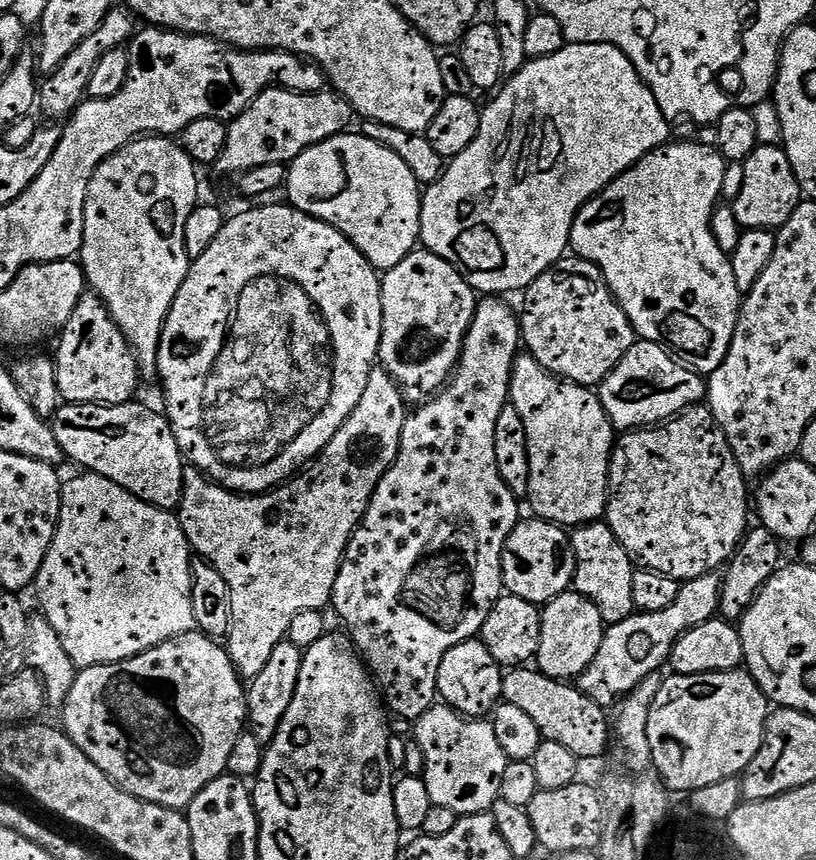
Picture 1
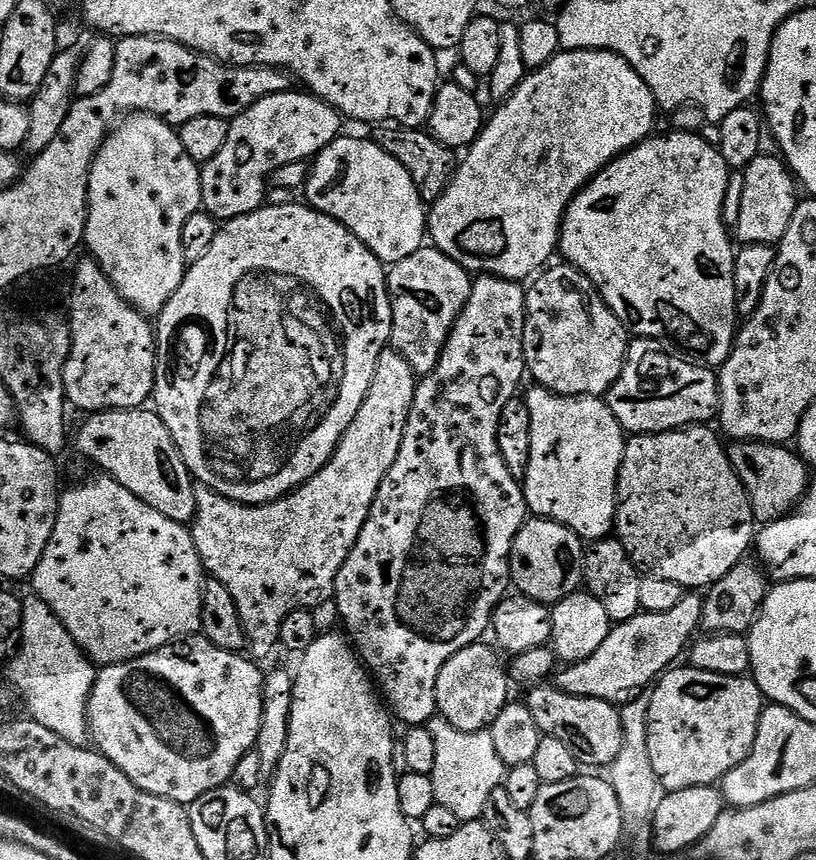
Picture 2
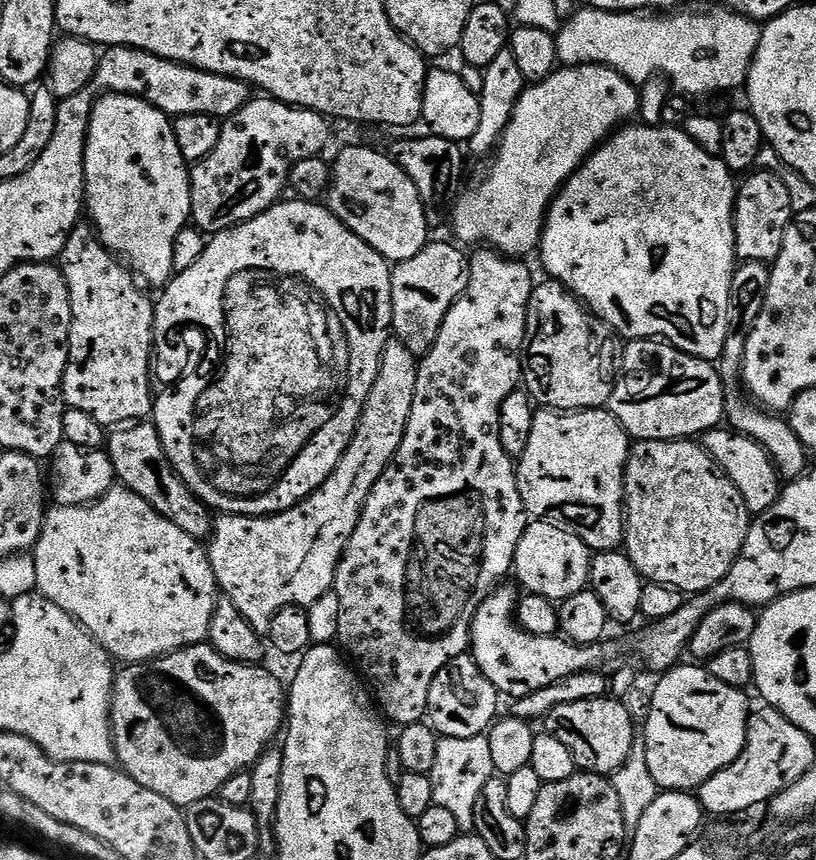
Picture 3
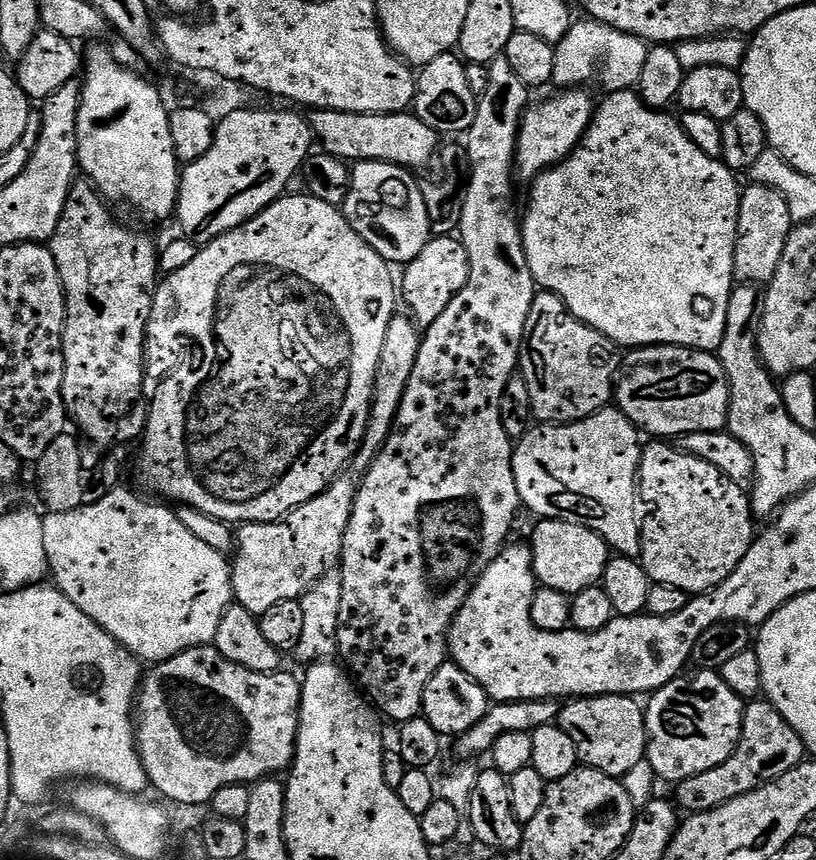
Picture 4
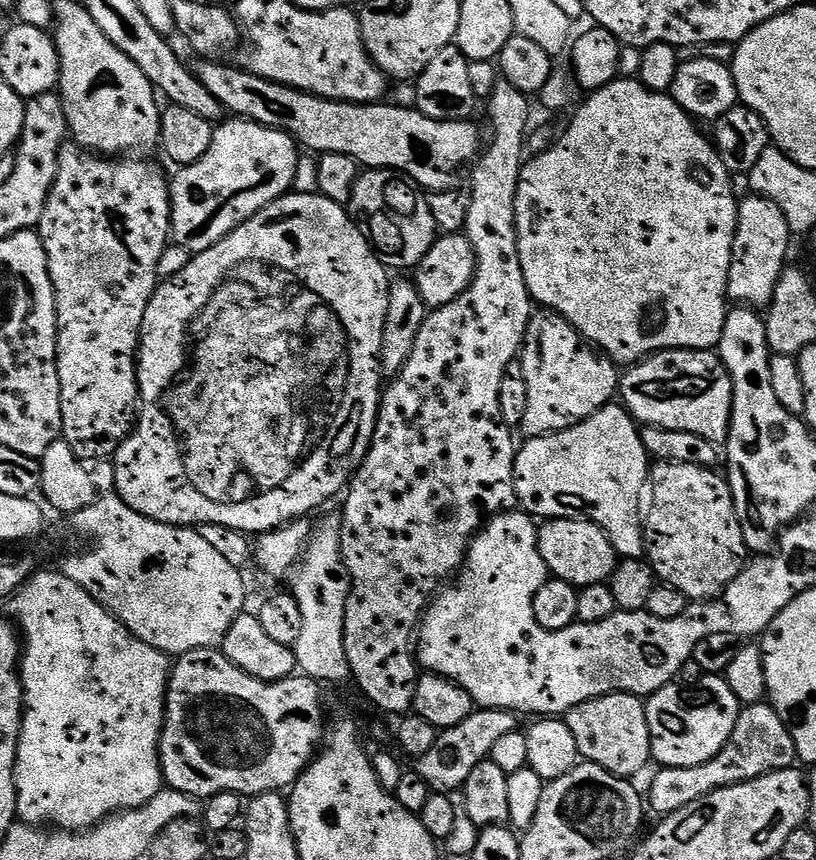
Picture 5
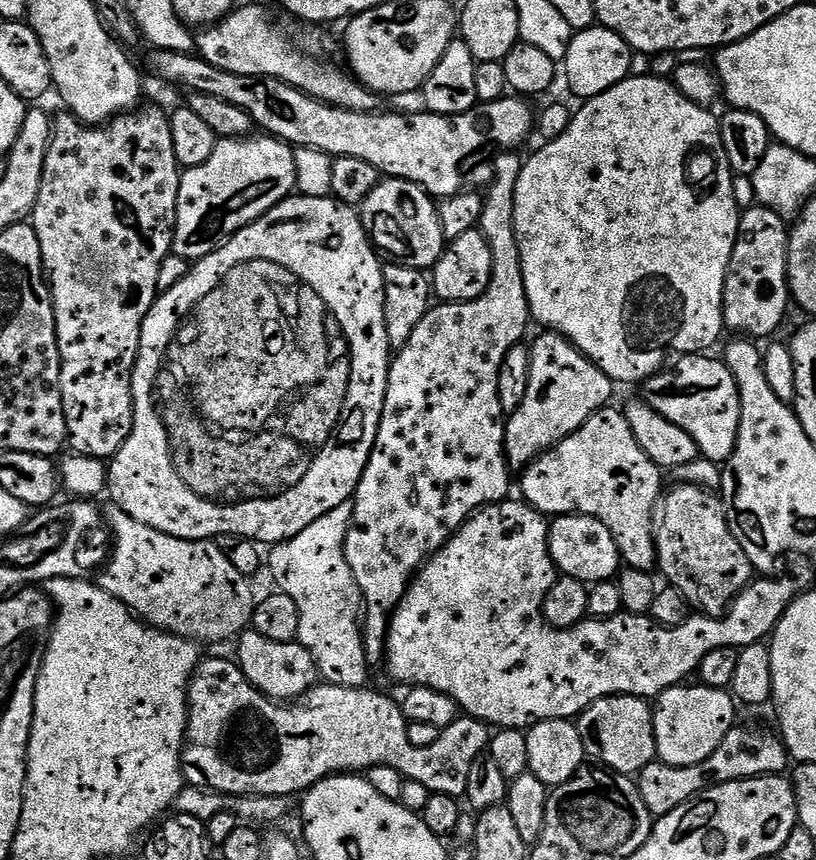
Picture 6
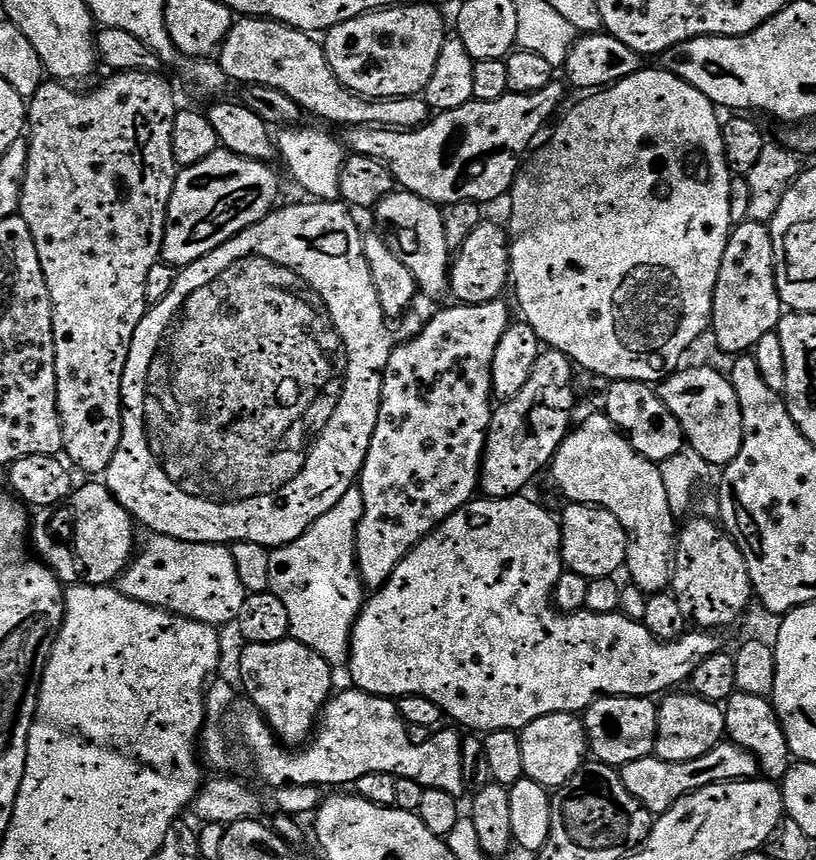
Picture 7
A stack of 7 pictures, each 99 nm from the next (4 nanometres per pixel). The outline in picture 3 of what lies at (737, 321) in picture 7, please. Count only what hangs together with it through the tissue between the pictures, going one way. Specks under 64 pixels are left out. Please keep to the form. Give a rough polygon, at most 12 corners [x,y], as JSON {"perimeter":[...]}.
{"perimeter":[[756,170],[736,194],[736,258],[771,265],[790,190]]}

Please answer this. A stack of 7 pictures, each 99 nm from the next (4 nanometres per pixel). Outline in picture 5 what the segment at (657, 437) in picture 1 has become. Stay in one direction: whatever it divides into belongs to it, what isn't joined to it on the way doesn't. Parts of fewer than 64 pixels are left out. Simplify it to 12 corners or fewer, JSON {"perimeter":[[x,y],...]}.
{"perimeter":[[650,468],[657,581],[711,602],[750,559],[719,471]]}

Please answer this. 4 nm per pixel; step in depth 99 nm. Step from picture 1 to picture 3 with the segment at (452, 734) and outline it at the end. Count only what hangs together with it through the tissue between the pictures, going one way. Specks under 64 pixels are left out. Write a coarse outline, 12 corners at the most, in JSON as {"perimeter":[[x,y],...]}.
{"perimeter":[[487,735],[440,738],[432,803],[476,826],[474,806],[495,772]]}

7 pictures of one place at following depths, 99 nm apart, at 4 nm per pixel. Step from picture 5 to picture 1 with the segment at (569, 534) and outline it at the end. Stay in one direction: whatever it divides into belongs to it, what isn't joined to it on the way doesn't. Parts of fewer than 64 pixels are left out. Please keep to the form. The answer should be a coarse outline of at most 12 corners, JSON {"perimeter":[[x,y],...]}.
{"perimeter":[[539,518],[506,542],[507,595],[543,606],[573,587],[572,537]]}

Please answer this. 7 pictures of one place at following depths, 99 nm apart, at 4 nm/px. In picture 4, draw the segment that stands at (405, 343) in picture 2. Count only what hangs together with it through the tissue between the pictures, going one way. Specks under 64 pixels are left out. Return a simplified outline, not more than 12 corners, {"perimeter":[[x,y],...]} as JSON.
{"perimeter":[[455,235],[429,239],[403,265],[407,315],[427,330],[466,286]]}

